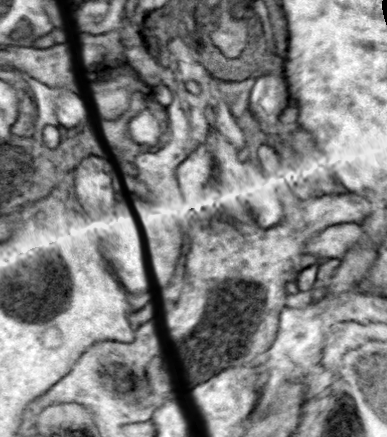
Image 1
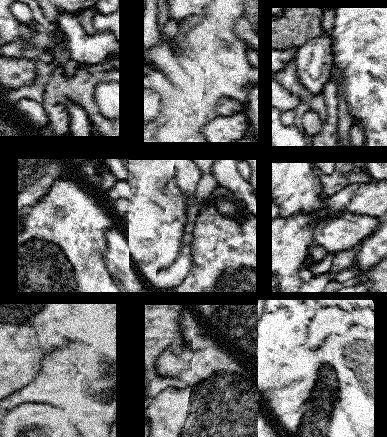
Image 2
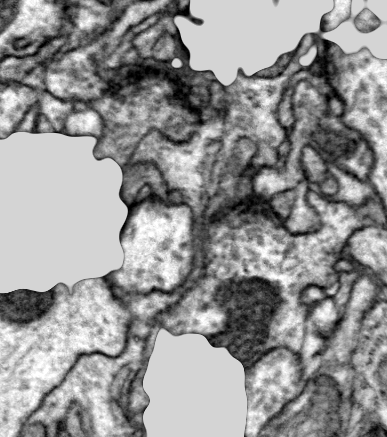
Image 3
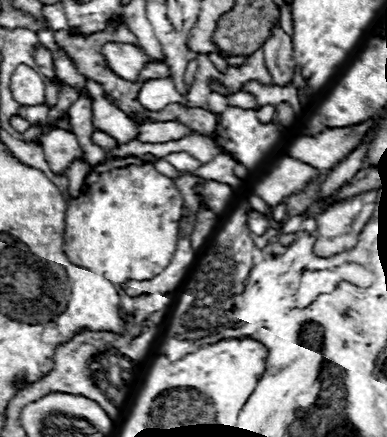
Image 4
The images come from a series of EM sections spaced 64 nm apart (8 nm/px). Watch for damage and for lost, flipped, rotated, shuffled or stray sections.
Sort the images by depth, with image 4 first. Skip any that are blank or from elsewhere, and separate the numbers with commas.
4, 2, 1, 3

